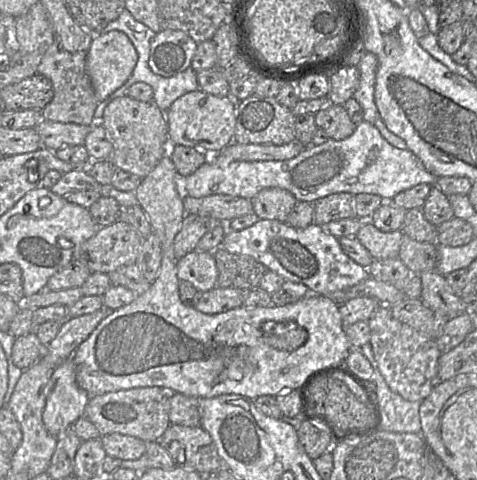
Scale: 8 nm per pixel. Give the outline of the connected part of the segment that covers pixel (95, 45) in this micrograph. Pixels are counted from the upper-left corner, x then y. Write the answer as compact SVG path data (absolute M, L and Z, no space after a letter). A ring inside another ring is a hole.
M122 31L94 33L86 57L86 70L99 102L121 87L132 74L137 51Z

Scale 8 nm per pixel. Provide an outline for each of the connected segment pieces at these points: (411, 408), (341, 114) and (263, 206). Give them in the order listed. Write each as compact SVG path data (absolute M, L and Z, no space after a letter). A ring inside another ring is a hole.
M366 343L359 349L373 368L376 401L380 408L381 430L394 433L421 434L419 408L421 401L408 401L391 391L375 360L372 346Z
M327 104L314 114L318 129L322 129L334 140L344 140L355 131L355 124L343 105Z
M270 187L258 192L251 202L259 219L284 222L298 200L287 190Z

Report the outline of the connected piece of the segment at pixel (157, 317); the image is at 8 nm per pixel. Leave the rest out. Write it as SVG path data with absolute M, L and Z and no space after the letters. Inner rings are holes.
M168 141L166 155L162 158L160 163L146 177L141 180L141 183L134 191L139 205L148 216L149 222L152 227L152 232L159 237L161 242L162 261L157 278L154 280L148 290L139 294L131 303L119 309L109 311L107 316L98 324L98 326L93 330L89 337L78 346L74 355L72 356L73 362L76 366L76 380L78 385L90 396L105 394L109 392L116 392L120 390L127 390L131 388L156 386L167 390L169 393L182 393L184 395L193 396L198 399L212 398L226 394L242 395L248 397L249 399L255 399L262 395L276 396L282 391L296 390L296 388L303 382L306 376L313 370L325 366L334 366L344 363L351 348L353 347L351 346L350 341L344 331L342 316L339 311L339 304L329 296L309 293L300 300L283 306L241 306L218 314L202 313L198 311L194 306L186 305L181 301L179 296L180 280L177 276L176 257L174 254L174 239L181 228L187 211L184 201L185 196L183 195L180 185L180 178L184 177L180 176L176 171L175 165L170 157L170 141ZM279 322L295 322L296 325L300 325L307 332L307 339L298 349L294 351L280 350L273 348L268 343L266 343L266 332L273 333L274 331L280 330L281 328L275 327L275 325Z

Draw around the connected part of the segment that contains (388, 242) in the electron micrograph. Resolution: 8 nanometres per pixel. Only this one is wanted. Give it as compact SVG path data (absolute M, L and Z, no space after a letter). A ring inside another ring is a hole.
M364 222L356 234L373 259L397 257L403 237L401 230L383 232L371 222Z

